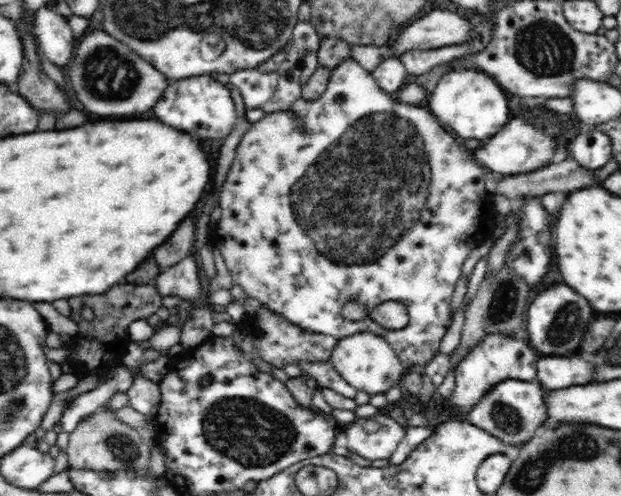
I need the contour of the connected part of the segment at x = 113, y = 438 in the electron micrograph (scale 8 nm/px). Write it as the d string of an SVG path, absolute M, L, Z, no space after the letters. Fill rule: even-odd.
M100 409L70 433L66 453L69 467L93 471L135 470L145 474L150 469L151 445L145 443L137 430L115 419L111 409Z

